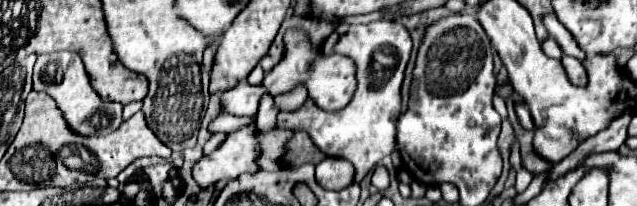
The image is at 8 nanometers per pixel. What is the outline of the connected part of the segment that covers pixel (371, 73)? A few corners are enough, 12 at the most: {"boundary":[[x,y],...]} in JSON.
{"boundary":[[341,22],[321,46],[357,62],[339,112],[305,102],[277,128],[307,130],[357,182],[397,146],[409,30]]}

